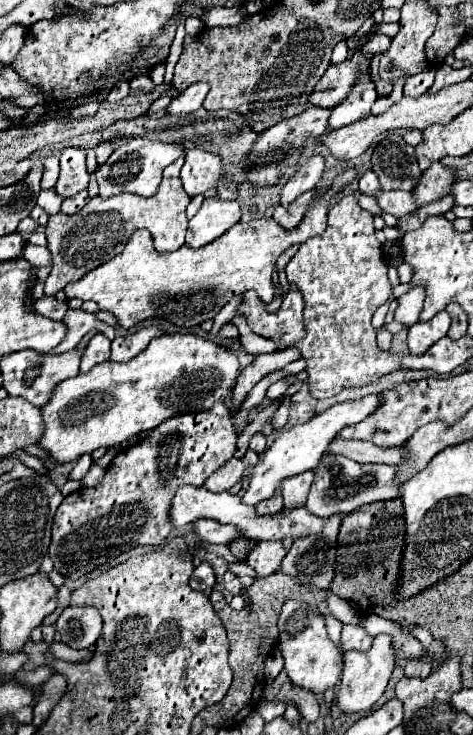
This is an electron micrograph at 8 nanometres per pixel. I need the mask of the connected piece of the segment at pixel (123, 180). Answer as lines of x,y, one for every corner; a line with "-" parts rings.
149,137
121,139
119,143
121,145
111,153
111,157
95,171
95,177
99,183
99,195
103,199
119,193
135,193
141,197
151,197
161,185
163,169
171,165
177,157
185,155
185,147
181,143
165,143

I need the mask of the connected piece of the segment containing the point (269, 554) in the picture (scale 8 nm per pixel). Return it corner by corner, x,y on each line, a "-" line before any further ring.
263,541
263,543
257,543
257,547
247,555
245,563
259,577
267,577
279,569
279,563
283,557
285,557
285,549
281,541

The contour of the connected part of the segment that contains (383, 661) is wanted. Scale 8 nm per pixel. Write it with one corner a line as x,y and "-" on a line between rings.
377,635
369,651
345,651
343,653
343,675
341,675
341,685
337,689
337,699
335,705
343,713
359,713
367,711
373,707
373,703
383,695
387,681
391,677
391,671
395,667
395,655
391,651
391,637
389,635

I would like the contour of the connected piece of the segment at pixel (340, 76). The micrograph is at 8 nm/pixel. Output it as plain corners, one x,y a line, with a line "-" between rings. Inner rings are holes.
361,47
353,53
351,59
341,63
331,63
327,73
315,85
315,91
309,97
311,105
317,107
335,107
347,93
355,87
355,77
359,77
359,69
363,65
371,65
371,57
361,55

